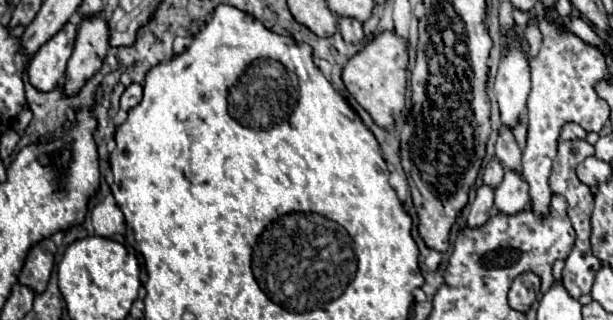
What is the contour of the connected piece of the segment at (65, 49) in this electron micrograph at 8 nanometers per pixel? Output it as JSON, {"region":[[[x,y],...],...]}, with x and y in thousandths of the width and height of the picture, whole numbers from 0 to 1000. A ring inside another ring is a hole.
{"region":[[[111,69],[88,119],[82,119],[55,169],[46,206],[46,250],[65,288],[82,288],[98,269],[108,219],[108,194],[121,156],[124,81]]]}

